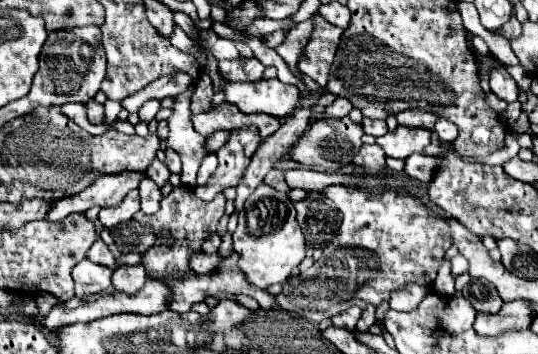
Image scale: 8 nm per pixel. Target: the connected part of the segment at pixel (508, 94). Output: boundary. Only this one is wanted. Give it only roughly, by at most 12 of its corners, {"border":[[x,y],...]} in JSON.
{"border":[[506,68],[490,72],[490,88],[504,102],[518,100],[518,86]]}

